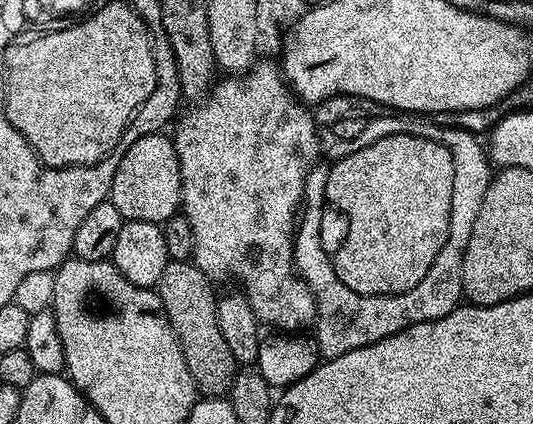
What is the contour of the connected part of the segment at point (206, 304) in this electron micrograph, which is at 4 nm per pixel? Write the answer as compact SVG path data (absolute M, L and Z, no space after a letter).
M169 260L166 271L162 271L162 279L158 292L164 304L164 314L168 316L170 327L182 347L182 355L186 359L186 367L194 379L197 390L204 397L224 397L231 394L232 384L238 372L238 362L226 347L226 339L222 339L222 331L218 328L214 283L191 260Z

